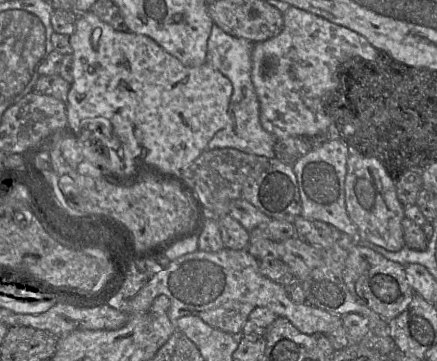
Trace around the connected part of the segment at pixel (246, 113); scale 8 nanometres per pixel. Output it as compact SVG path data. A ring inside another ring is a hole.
M213 24L208 39L206 63L231 81L233 93L228 106L229 122L215 133L207 145L207 150L234 148L248 154L274 158L273 146L277 139L261 125L259 100L251 79L253 47L253 42L231 36Z

